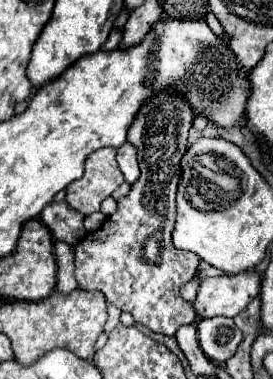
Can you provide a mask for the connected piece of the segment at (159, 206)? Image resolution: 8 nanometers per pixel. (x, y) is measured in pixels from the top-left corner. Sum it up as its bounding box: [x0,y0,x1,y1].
[74,94,200,336]

